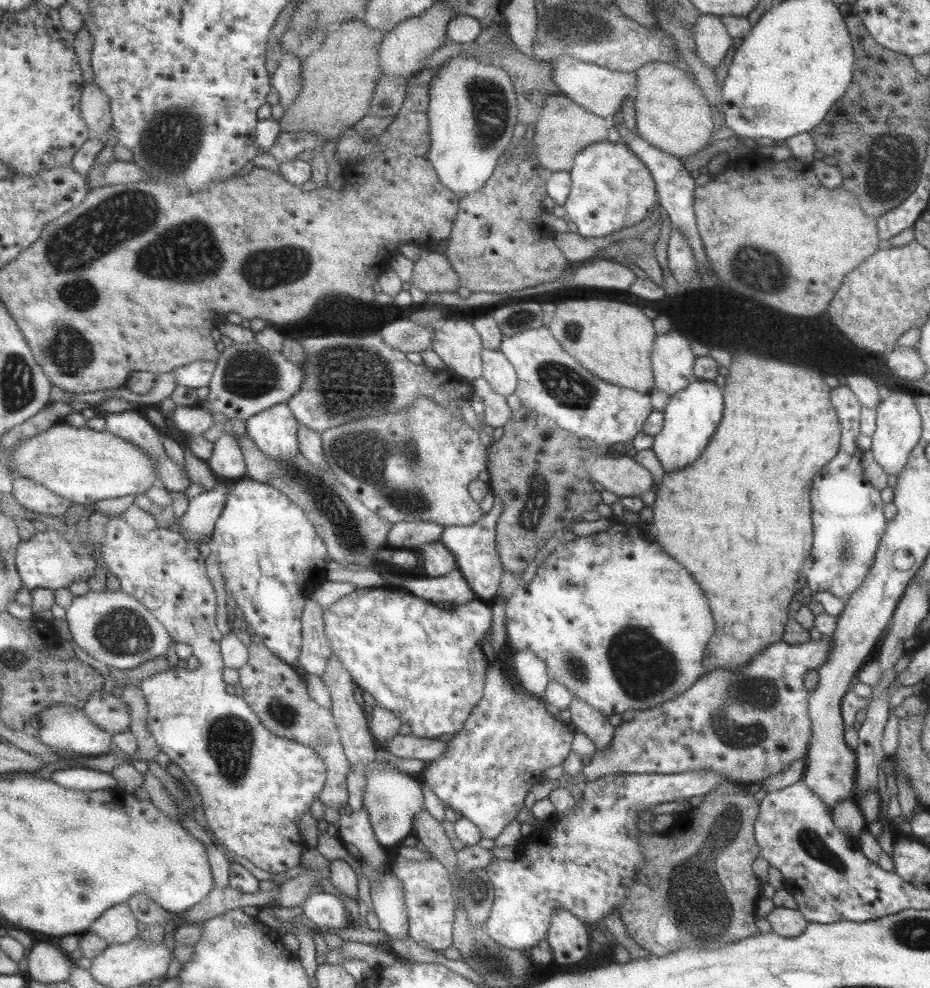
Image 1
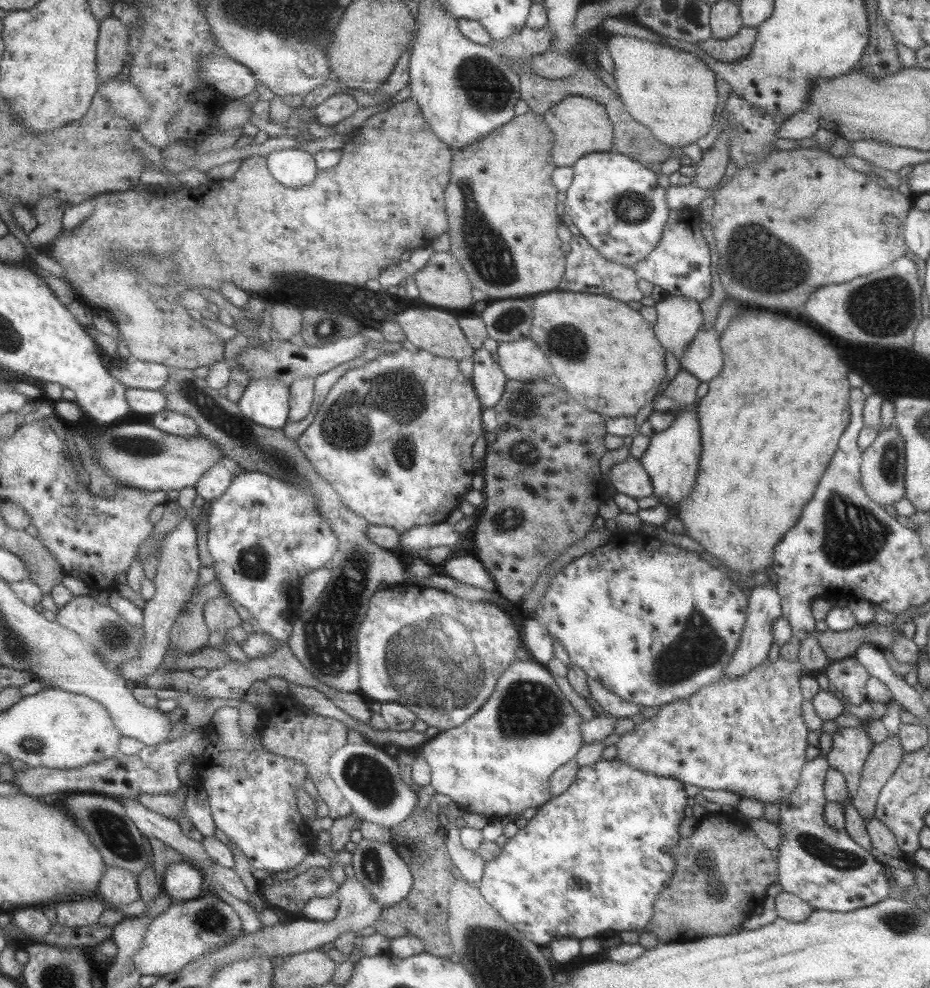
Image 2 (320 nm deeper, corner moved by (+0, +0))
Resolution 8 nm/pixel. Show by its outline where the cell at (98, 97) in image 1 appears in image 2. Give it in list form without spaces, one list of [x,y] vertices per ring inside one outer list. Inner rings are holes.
[[[111,15],[100,22],[100,39],[98,42],[98,73],[101,81],[114,79],[125,70],[124,61],[128,58],[128,28],[117,16]]]

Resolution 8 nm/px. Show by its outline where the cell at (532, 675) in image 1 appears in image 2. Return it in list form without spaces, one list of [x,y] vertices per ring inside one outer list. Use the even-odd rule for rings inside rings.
[[[527,617],[521,624],[520,637],[523,647],[531,654],[531,659],[546,665],[554,656],[552,636],[546,626],[533,617]]]

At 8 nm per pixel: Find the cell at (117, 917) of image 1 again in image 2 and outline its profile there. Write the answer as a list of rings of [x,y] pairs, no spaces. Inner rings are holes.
[[[108,866],[100,882],[99,894],[113,909],[119,904],[135,902],[140,898],[137,878],[121,867]]]

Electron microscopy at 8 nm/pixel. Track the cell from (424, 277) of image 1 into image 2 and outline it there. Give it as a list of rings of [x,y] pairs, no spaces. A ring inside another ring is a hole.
[[[434,252],[415,274],[419,297],[441,309],[470,308],[471,284],[457,260],[447,252]]]

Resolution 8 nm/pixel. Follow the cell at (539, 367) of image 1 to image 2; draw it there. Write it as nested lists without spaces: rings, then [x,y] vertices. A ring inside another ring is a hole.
[[[530,338],[501,342],[497,346],[497,365],[507,380],[555,382],[547,357]]]

